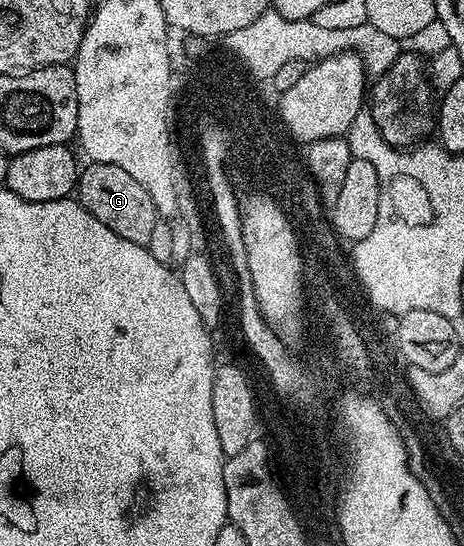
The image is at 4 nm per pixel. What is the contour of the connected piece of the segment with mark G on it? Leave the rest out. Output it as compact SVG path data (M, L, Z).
M90 162L89 165L79 173L76 187L77 201L104 228L112 228L116 236L124 236L124 240L132 240L132 244L145 246L152 236L152 228L160 221L158 209L152 204L152 196L142 185L137 182L129 172L124 172L124 168L116 168L116 164L100 164Z

